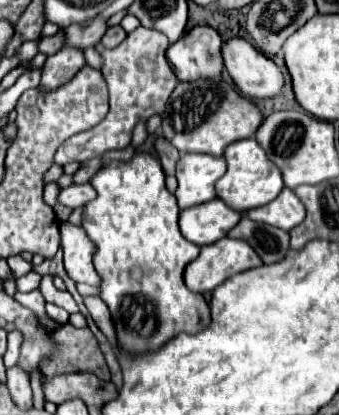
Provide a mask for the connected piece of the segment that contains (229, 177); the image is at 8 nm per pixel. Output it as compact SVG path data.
M247 138L247 140L237 140L229 144L225 148L225 160L227 160L227 172L217 180L215 192L217 192L217 198L221 198L229 208L237 212L247 212L251 208L269 204L283 190L283 178L279 168L271 164L271 160L267 160L257 140Z

